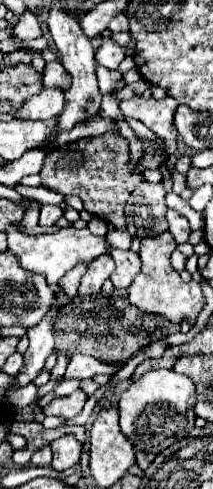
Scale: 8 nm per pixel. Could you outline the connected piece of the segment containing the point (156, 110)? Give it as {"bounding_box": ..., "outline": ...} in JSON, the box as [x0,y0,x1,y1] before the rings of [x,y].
{"bounding_box":[119,96,179,172],"outline":[[[141,96],[123,100],[119,102],[121,112],[127,118],[137,118],[141,120],[147,128],[151,128],[167,146],[167,166],[171,172],[175,172],[175,162],[177,162],[177,140],[175,140],[175,126],[173,126],[173,114],[177,110],[179,102],[175,98],[167,96],[163,100],[145,100]]]}

